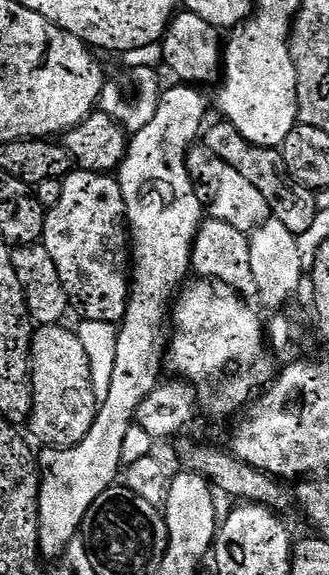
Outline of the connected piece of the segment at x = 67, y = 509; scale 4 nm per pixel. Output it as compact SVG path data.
M186 83L175 86L175 89L170 89L167 93L165 90L159 96L158 110L156 115L152 115L152 123L148 123L148 127L129 138L126 158L116 170L118 186L124 195L126 223L132 242L130 302L116 339L116 368L112 370L112 387L108 387L108 395L98 406L92 431L88 431L88 435L84 435L80 443L67 449L43 448L43 453L38 457L38 551L43 558L58 557L69 547L70 540L79 536L92 503L105 489L109 489L119 480L118 468L123 468L124 465L124 439L135 424L136 411L163 380L164 354L168 348L168 318L180 287L185 286L191 276L189 273L192 273L192 254L204 220L204 201L198 186L190 177L186 156L197 142L194 140L197 137L199 140L203 132L206 97L198 90L201 88L191 87Z

